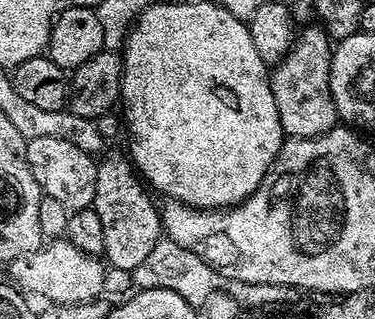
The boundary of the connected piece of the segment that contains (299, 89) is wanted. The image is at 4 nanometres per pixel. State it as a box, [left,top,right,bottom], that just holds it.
[269,25,338,139]

